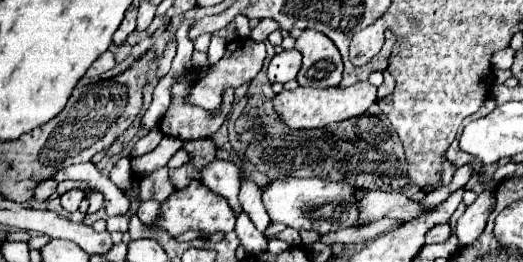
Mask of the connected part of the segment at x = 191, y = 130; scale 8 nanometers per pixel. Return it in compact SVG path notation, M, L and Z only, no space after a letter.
M190 68L190 70L186 70L184 74L180 74L180 76L176 78L176 82L172 84L172 90L170 90L170 94L172 94L172 102L170 102L166 114L162 116L160 124L158 124L158 130L160 130L164 136L172 136L172 138L178 138L178 140L210 138L210 136L224 124L224 120L228 118L228 114L230 114L230 110L232 110L232 102L234 102L234 90L232 90L232 88L226 90L226 92L222 94L222 98L224 98L222 110L220 110L218 114L214 114L214 116L208 114L206 110L198 108L198 106L190 106L190 102L186 99L187 90L189 90L194 81L205 75L206 70L194 70L194 68Z

